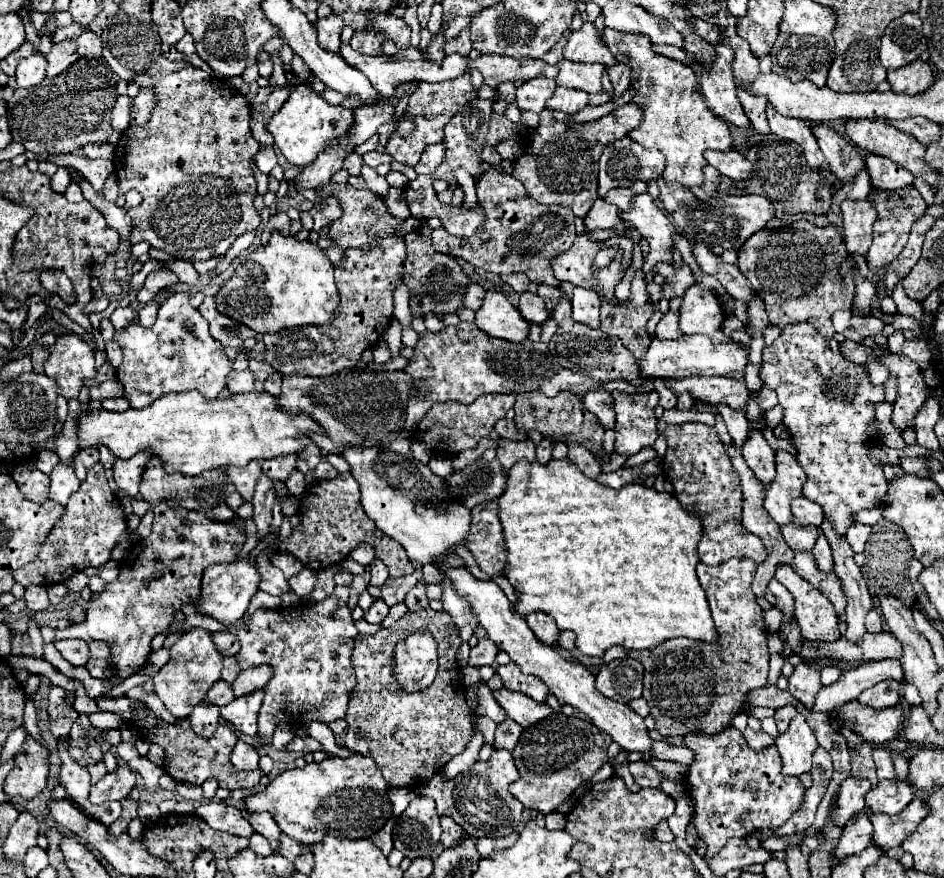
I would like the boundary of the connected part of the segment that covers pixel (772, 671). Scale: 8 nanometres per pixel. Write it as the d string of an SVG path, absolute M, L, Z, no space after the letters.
M776 654L771 655L770 657L767 682L775 685L777 684L777 678L781 675L781 663L783 662L783 659L776 656Z

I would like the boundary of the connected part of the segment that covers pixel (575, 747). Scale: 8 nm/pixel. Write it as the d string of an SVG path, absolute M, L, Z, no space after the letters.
M551 714L523 730L513 758L521 778L509 792L529 810L549 814L559 808L581 784L585 784L605 762L611 738L589 720L565 714Z

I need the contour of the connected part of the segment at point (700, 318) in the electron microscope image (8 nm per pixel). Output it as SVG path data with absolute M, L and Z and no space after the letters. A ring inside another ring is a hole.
M691 286L683 294L679 312L679 328L683 334L705 334L715 342L729 340L721 332L725 312L719 306L719 298L705 288Z

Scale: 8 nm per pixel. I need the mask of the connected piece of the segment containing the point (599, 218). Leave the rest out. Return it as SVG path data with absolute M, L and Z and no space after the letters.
M597 198L591 212L585 216L585 228L587 230L597 230L597 228L615 228L617 224L623 224L623 218L621 218L621 210L603 200L603 198Z

